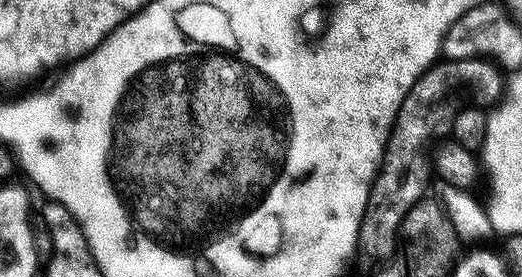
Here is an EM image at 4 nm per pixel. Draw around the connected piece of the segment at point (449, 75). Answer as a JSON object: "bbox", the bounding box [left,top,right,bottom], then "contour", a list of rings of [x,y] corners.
{"bbox":[358,57,503,259],"contour":[[[481,57],[455,61],[442,59],[422,72],[400,103],[400,111],[394,120],[390,138],[386,140],[382,164],[378,166],[378,173],[374,176],[368,203],[364,207],[364,215],[358,228],[360,253],[366,257],[382,257],[381,259],[393,257],[398,229],[404,215],[408,215],[410,208],[427,196],[426,180],[432,177],[432,169],[425,149],[430,136],[433,133],[449,134],[459,109],[475,103],[482,107],[493,106],[503,89],[503,70],[493,61]]]}

